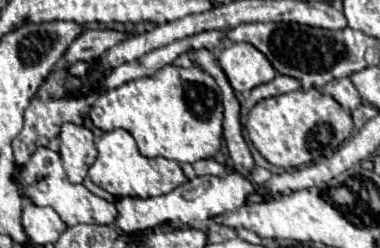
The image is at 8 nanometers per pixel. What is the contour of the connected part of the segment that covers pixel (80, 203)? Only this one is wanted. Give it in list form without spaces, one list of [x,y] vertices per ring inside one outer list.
[[[38,147],[36,153],[32,155],[30,163],[26,167],[22,167],[18,181],[22,185],[22,191],[28,199],[32,199],[32,203],[36,205],[48,205],[52,207],[60,219],[68,225],[74,227],[78,223],[88,223],[88,225],[112,225],[114,219],[118,217],[118,209],[114,203],[108,203],[106,199],[96,197],[94,193],[90,193],[84,185],[74,185],[66,179],[60,155],[46,149],[46,147]]]

